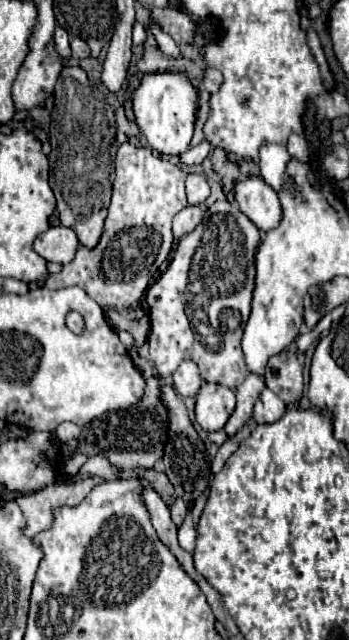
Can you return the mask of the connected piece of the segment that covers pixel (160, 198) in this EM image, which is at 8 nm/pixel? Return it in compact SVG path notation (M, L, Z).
M122 143L114 159L116 179L112 203L104 221L104 233L98 247L90 253L76 253L74 261L66 263L58 275L50 275L44 283L50 289L70 285L82 287L102 309L132 309L140 303L150 279L166 261L172 249L172 217L186 207L186 171L170 161L154 155L146 147Z

